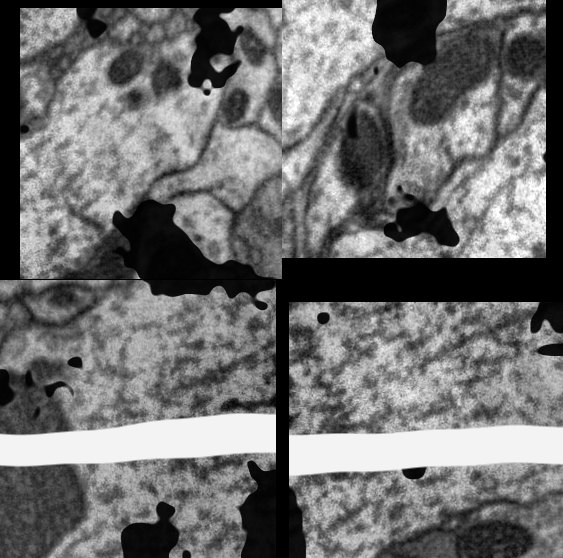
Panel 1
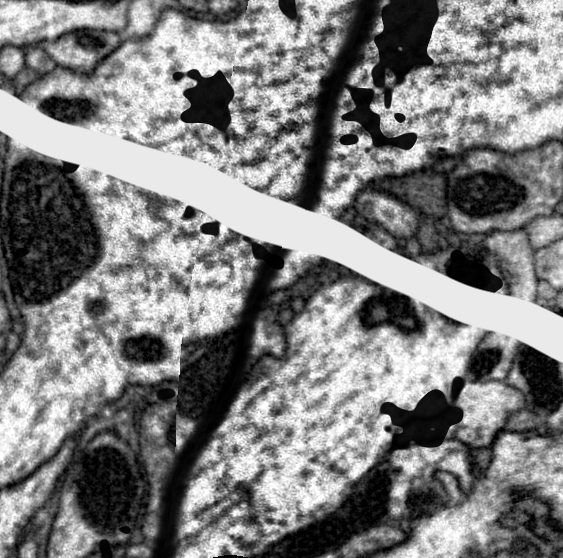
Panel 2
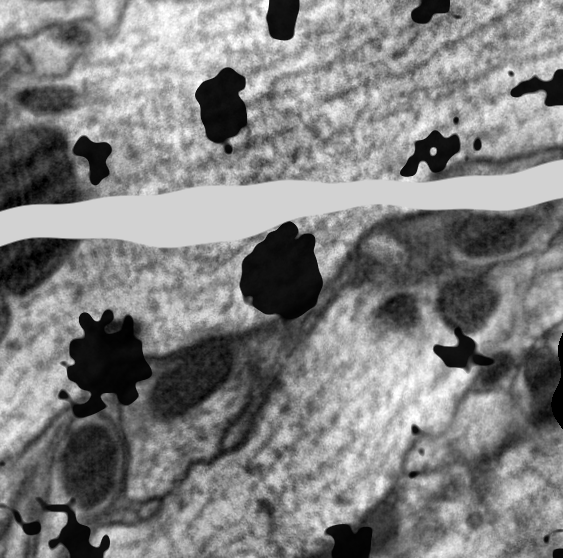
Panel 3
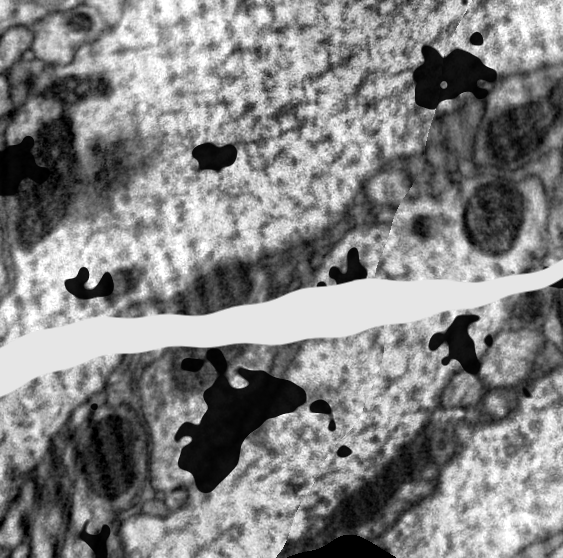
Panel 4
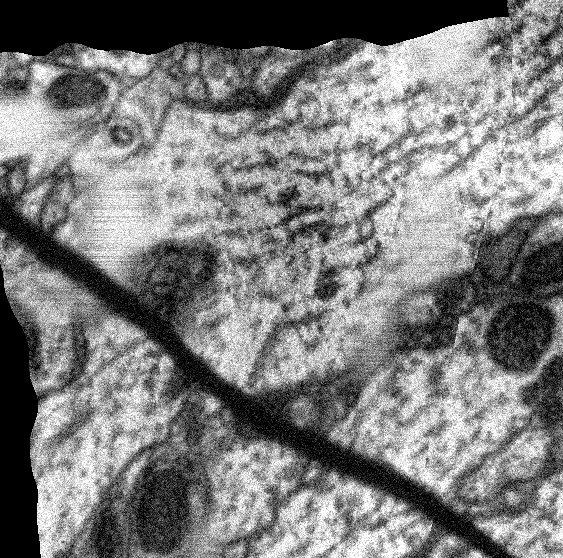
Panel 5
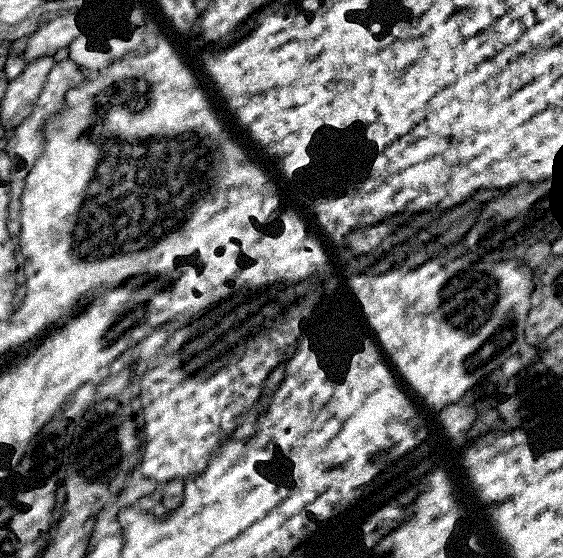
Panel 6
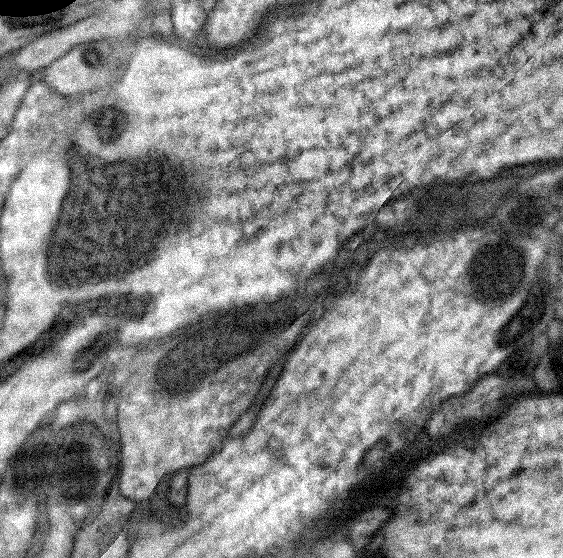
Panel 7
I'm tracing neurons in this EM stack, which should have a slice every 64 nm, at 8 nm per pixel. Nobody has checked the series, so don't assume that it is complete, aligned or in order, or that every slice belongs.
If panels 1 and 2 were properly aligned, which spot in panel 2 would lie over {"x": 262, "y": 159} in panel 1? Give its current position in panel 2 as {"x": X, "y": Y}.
{"x": 511, "y": 408}

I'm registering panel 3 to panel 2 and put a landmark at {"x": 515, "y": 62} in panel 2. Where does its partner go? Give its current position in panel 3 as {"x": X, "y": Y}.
{"x": 502, "y": 79}

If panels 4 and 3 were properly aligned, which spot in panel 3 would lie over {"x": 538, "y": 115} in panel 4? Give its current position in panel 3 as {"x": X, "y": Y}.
{"x": 522, "y": 224}

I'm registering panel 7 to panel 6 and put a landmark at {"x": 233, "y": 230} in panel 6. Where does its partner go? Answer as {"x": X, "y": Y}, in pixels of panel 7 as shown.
{"x": 197, "y": 260}

